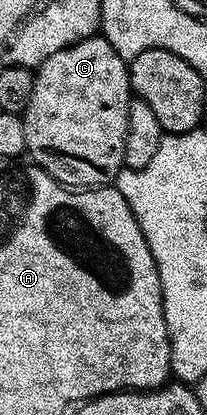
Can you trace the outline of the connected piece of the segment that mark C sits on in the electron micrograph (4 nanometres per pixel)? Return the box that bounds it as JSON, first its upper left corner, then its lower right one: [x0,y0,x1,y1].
[23,35,130,190]

